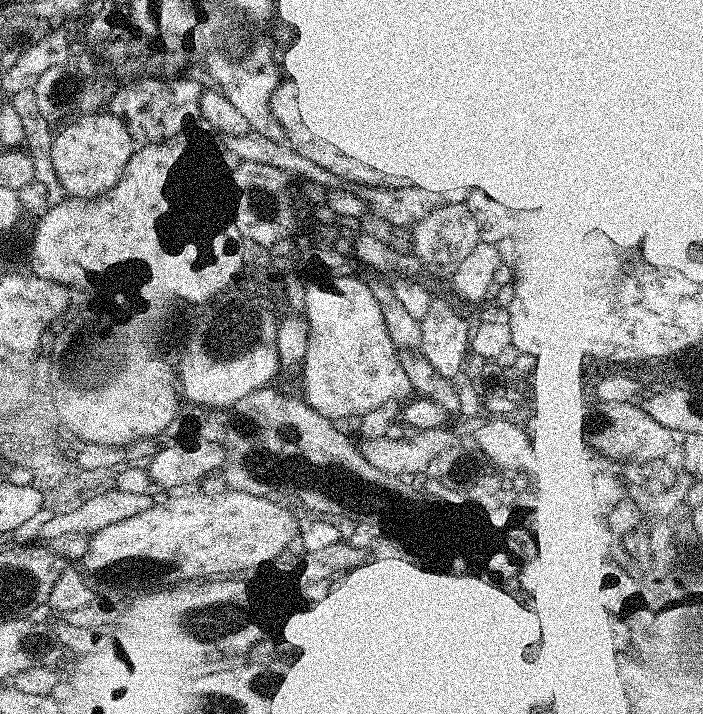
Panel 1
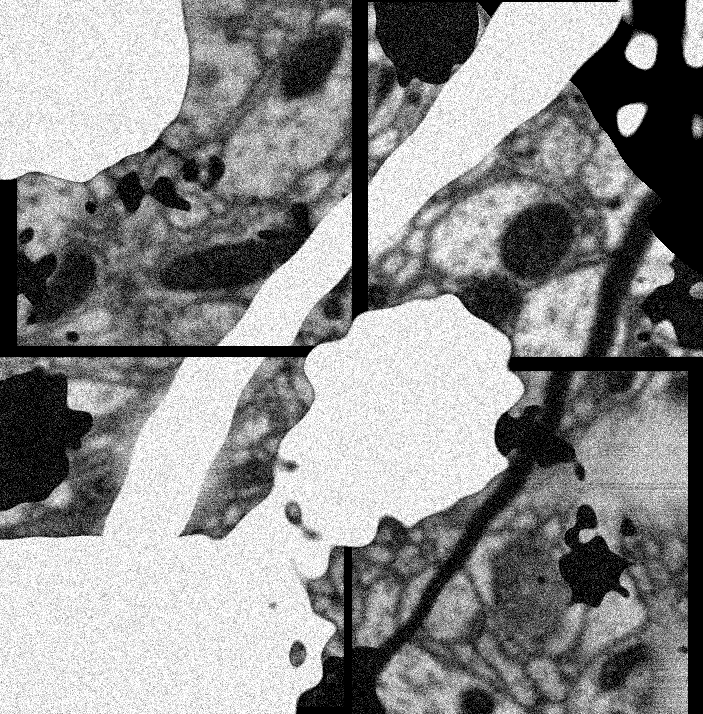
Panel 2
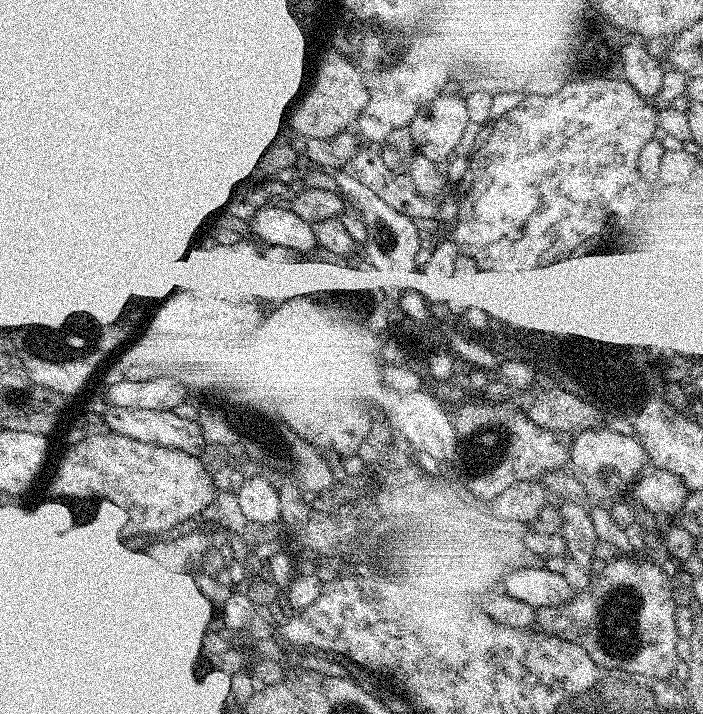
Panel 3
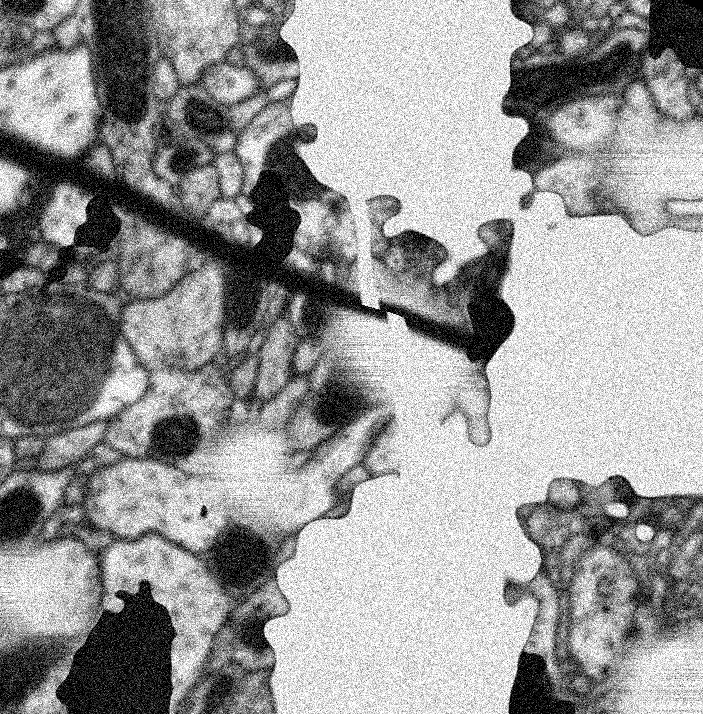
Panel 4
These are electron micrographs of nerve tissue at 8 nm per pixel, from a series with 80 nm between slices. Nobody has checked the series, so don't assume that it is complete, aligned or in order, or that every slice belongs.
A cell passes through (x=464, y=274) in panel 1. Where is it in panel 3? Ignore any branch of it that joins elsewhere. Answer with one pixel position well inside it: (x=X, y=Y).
(x=431, y=185)

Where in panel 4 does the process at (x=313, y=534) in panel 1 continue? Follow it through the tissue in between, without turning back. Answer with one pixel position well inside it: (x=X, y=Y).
(x=557, y=486)

